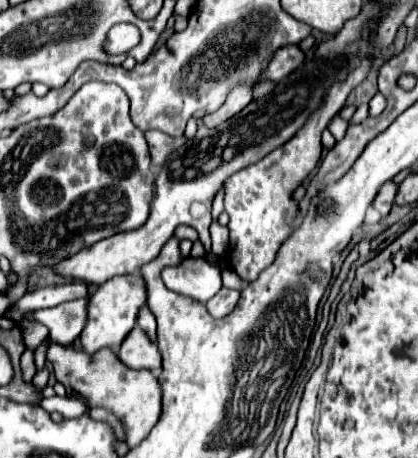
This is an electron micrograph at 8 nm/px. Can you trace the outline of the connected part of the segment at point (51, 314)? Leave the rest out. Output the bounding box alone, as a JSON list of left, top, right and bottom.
[27,296,89,346]

